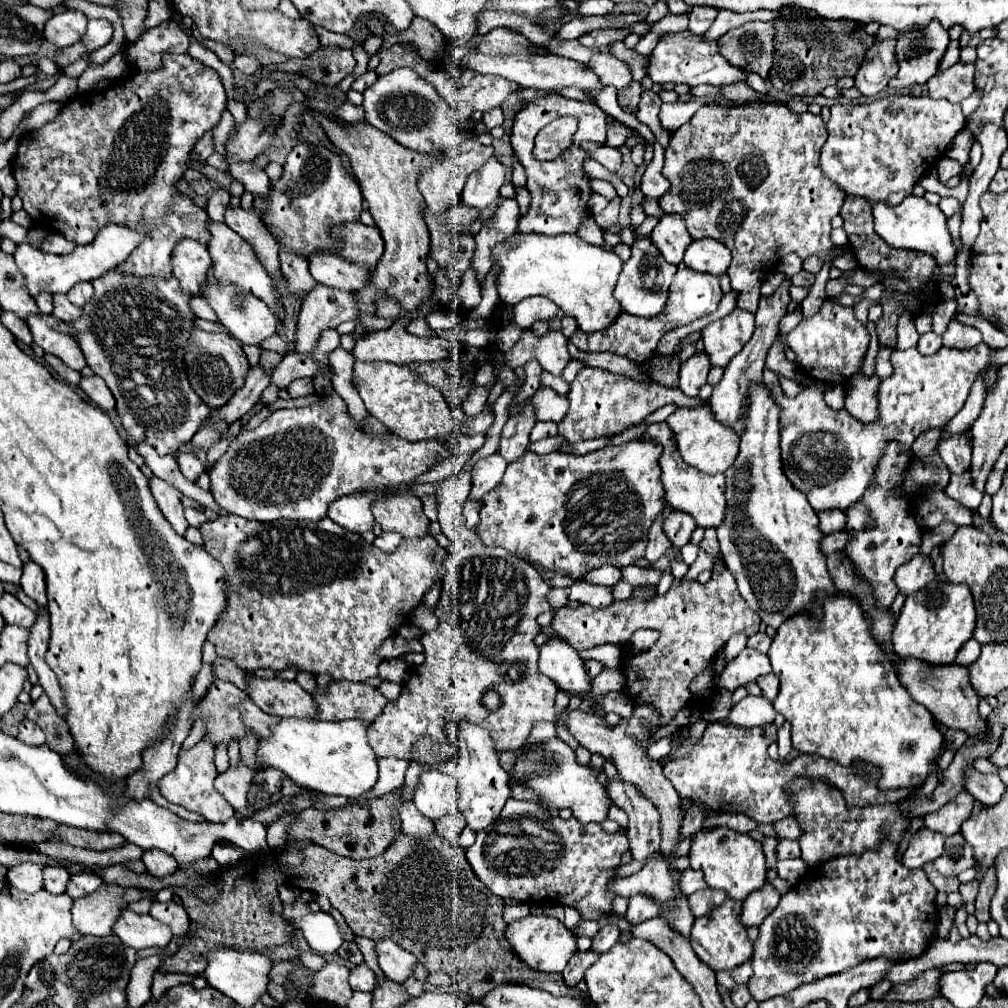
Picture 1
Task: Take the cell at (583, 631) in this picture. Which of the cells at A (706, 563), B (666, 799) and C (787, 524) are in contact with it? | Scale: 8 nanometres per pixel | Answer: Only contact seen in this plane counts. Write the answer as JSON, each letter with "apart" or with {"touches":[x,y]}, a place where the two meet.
{"A":{"touches":[689,580]},"B":{"touches":[655,707]},"C":{"touches":[739,591]}}

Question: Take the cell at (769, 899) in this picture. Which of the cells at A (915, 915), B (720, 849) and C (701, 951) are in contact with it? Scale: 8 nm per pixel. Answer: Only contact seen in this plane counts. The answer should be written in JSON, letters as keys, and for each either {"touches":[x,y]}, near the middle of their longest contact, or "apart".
{"A":{"touches":[771,912]},"B":{"touches":[755,890]},"C":{"touches":[740,915]}}

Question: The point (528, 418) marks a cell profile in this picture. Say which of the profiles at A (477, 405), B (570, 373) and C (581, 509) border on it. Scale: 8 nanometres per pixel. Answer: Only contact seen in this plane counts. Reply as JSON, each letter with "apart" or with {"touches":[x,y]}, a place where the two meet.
{"A":"apart","B":"apart","C":{"touches":[517,458]}}

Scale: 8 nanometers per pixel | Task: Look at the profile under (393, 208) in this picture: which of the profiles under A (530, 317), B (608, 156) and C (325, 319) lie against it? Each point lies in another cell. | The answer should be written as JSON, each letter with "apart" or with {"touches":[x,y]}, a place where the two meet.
{"A":"apart","B":"apart","C":{"touches":[355,305]}}

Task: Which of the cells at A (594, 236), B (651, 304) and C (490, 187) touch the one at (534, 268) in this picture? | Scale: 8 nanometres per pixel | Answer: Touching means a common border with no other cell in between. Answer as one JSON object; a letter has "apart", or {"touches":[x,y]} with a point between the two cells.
{"A":{"touches":[592,243]},"B":{"touches":[614,289]},"C":"apart"}

